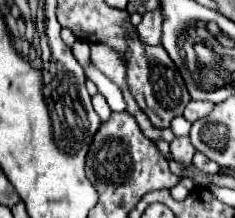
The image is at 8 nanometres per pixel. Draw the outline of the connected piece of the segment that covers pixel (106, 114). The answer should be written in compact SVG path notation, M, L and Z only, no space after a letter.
M96 93L96 95L92 97L92 105L94 105L94 111L100 115L100 119L102 119L102 121L108 121L108 119L110 119L112 111L110 111L110 107L108 107L106 99L104 99L100 93Z

